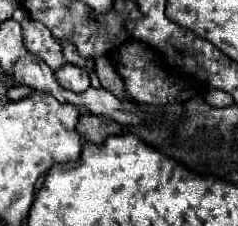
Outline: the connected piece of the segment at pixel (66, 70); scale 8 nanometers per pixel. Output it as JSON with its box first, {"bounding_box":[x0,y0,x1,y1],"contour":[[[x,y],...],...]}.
{"bounding_box":[55,64,91,92],"contour":[[[67,64],[63,68],[59,68],[55,72],[57,82],[67,88],[71,92],[85,92],[91,84],[89,84],[89,74],[85,68],[77,68],[73,64]]]}

